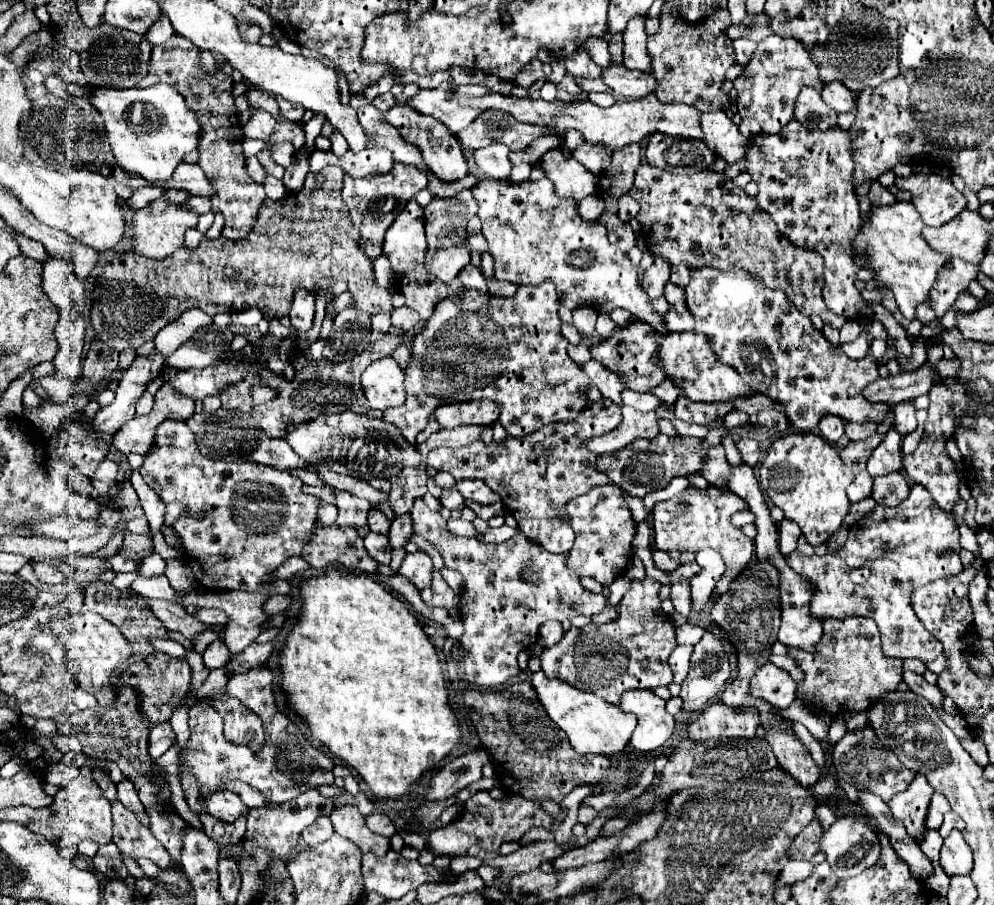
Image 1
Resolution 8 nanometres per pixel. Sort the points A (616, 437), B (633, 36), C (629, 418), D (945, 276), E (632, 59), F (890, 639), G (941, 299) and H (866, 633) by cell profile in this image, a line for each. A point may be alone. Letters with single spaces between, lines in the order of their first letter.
A C
B E
D G
F
H

